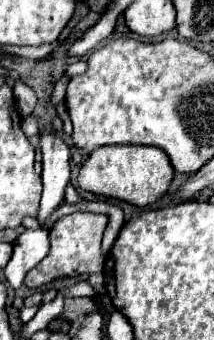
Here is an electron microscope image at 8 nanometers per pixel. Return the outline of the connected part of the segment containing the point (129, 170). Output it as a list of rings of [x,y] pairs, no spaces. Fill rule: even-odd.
[[[110,145],[94,149],[88,161],[82,165],[78,175],[78,185],[84,191],[94,195],[120,199],[138,207],[146,207],[156,203],[162,195],[166,195],[174,177],[174,167],[168,155],[156,147],[144,145]]]

